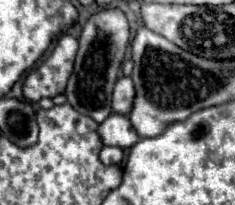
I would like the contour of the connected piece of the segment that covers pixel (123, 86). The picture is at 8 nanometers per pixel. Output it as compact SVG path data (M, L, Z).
M122 76L116 86L114 86L114 94L112 94L112 110L118 114L128 114L132 108L132 80L128 76Z

